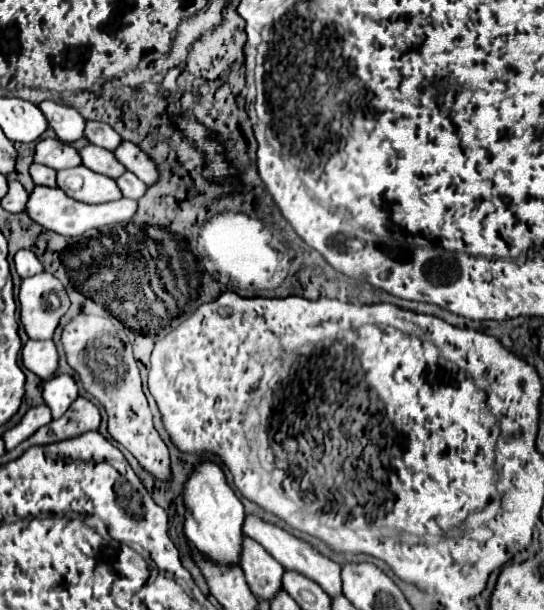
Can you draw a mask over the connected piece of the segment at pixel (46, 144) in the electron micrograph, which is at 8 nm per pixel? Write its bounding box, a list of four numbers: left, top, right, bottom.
[34,138,82,170]

